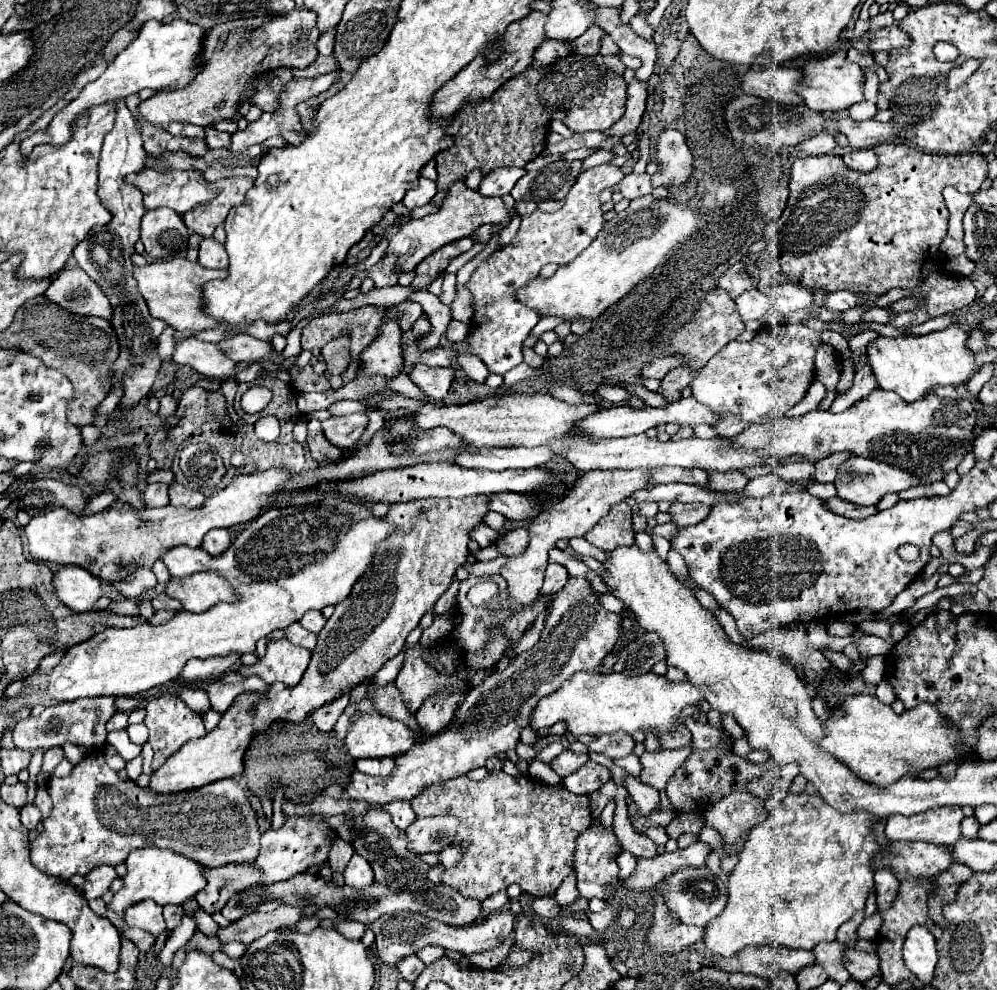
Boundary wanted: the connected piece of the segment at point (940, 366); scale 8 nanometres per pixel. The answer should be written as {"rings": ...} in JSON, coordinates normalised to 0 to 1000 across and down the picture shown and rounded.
{"rings":[[[955,327],[947,333],[933,335],[927,339],[901,339],[889,341],[881,339],[871,352],[871,368],[877,374],[877,380],[885,394],[899,396],[911,406],[919,406],[929,400],[929,396],[939,388],[961,390],[975,382],[979,368],[975,356],[969,352],[971,337],[963,327]]]}

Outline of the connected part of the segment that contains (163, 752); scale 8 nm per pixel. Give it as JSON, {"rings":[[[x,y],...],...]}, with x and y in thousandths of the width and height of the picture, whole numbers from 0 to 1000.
{"rings":[[[164,701],[152,709],[146,711],[146,727],[144,731],[148,733],[150,737],[150,743],[148,743],[148,749],[154,758],[154,766],[152,766],[152,778],[158,778],[175,760],[179,760],[189,747],[195,747],[195,745],[203,745],[207,741],[205,737],[205,729],[203,729],[203,723],[195,717],[191,717],[181,705],[173,703],[173,701]]]}

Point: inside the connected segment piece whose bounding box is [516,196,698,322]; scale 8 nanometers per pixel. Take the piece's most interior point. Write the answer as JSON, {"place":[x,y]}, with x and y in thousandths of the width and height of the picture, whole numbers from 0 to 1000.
{"place":[634,246]}

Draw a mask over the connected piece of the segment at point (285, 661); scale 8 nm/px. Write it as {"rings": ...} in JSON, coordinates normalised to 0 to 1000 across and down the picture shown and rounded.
{"rings":[[[287,644],[269,648],[267,663],[261,665],[253,673],[241,673],[239,679],[243,683],[261,683],[267,691],[285,689],[287,693],[297,693],[309,675],[311,657],[293,651]]]}

